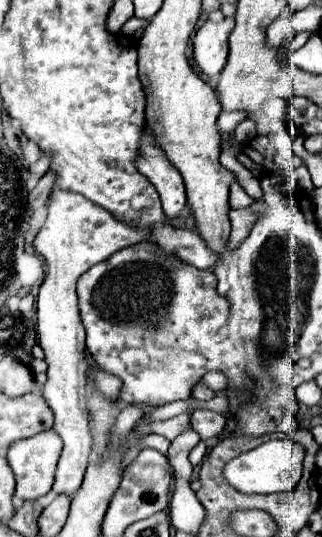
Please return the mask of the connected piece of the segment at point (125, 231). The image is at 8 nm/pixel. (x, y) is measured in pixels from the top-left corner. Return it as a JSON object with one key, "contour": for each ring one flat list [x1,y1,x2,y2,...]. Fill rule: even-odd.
{"contour":[[53,190,49,214,35,238,37,252,45,258,45,280,39,288,37,298,37,334,39,346,45,352,45,362,49,364,47,382,41,390,43,400,55,414,53,430,63,440,63,454,57,464,55,494,73,496,87,468,87,456,91,452,91,432,89,432,89,410,85,400,85,380,87,380,87,354,85,354,85,330,79,320,77,308,77,280,93,264,107,260,121,248,139,244,151,238,151,228,127,226,125,222,113,218,111,212,93,204,81,194]]}

